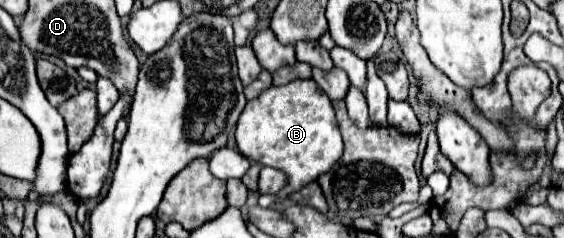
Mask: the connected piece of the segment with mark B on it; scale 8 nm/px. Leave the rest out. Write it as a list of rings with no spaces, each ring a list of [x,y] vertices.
[[[295,79],[283,87],[269,87],[259,97],[247,101],[235,129],[235,141],[239,153],[243,153],[249,161],[255,161],[259,165],[267,165],[273,169],[279,169],[287,175],[287,185],[283,189],[285,197],[295,193],[297,189],[317,181],[321,173],[327,173],[343,153],[343,141],[341,133],[335,121],[335,111],[331,105],[331,99],[317,89],[317,83],[313,79]]]

